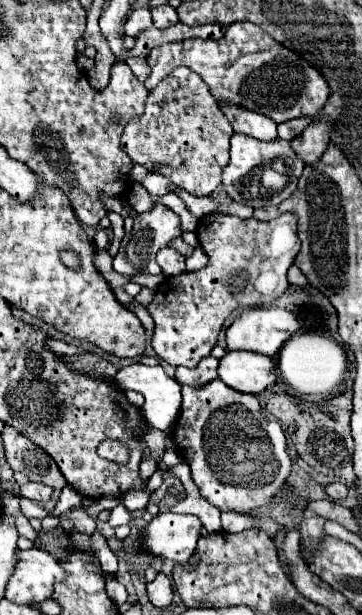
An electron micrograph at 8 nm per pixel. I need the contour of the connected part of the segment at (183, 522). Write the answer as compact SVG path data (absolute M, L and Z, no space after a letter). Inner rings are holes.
M162 512L148 522L144 530L144 544L156 556L186 562L190 558L190 550L192 554L196 550L200 530L202 522L194 514Z

